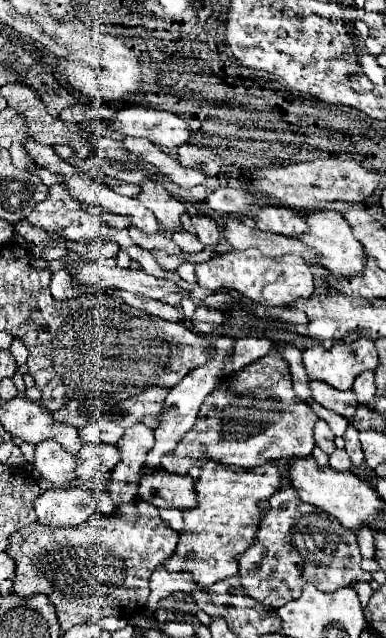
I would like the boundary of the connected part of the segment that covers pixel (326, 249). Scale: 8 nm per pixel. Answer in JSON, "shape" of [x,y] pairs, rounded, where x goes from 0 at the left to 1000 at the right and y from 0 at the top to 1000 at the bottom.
{"shape":[[[813,331],[808,337],[793,340],[798,350],[798,365],[777,368],[777,378],[793,381],[798,387],[819,390],[834,400],[834,418],[855,422],[865,431],[886,431],[886,434],[917,434],[917,431],[938,431],[943,418],[948,418],[948,393],[938,387],[938,381],[927,381],[927,375],[917,375],[907,353],[896,350],[896,343],[886,343],[886,337],[876,331]]]}

